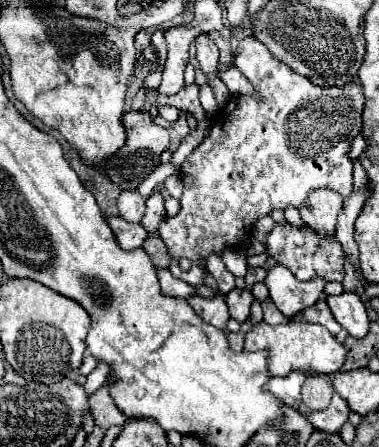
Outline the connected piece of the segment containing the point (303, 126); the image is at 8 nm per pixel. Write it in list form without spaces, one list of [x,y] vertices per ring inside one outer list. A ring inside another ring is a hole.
[[[254,36],[238,44],[234,66],[262,94],[262,100],[252,96],[228,100],[220,118],[212,120],[210,134],[180,168],[184,182],[180,212],[158,228],[172,256],[170,272],[192,286],[202,284],[200,260],[214,252],[222,254],[224,246],[244,244],[254,222],[274,208],[300,208],[308,192],[322,186],[342,196],[354,188],[348,150],[354,136],[362,132],[362,86],[358,82],[348,82],[342,88],[314,86],[274,58]],[[180,258],[192,262],[188,272],[180,268]]]

